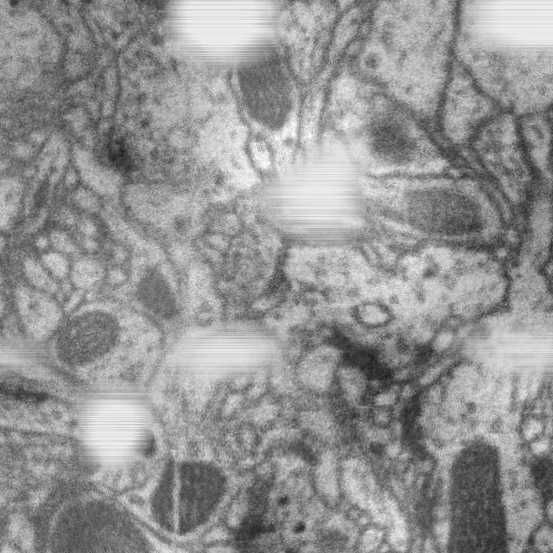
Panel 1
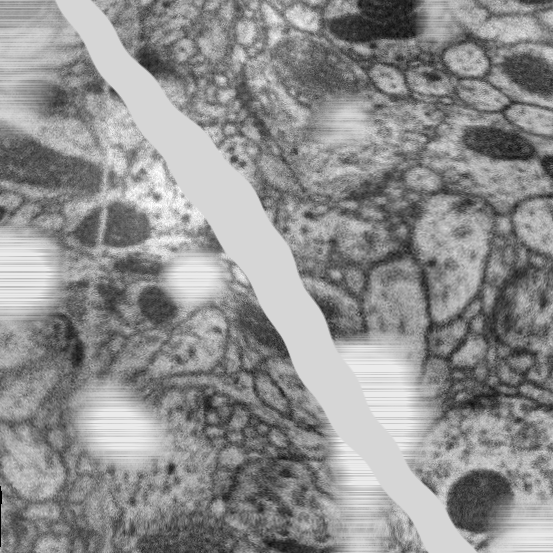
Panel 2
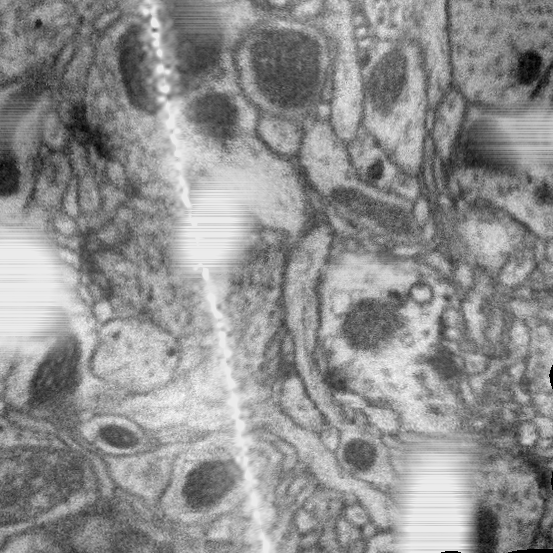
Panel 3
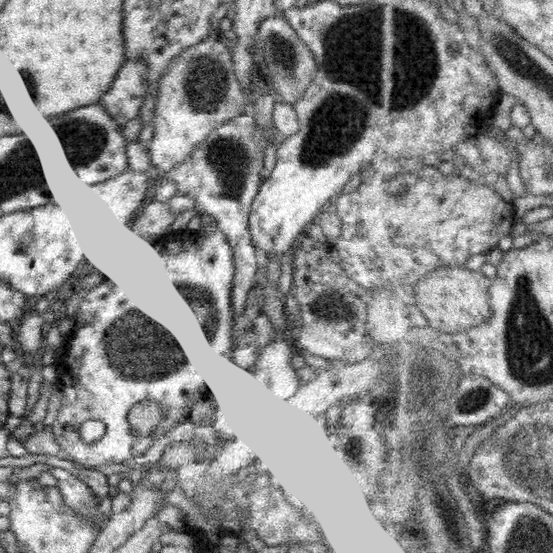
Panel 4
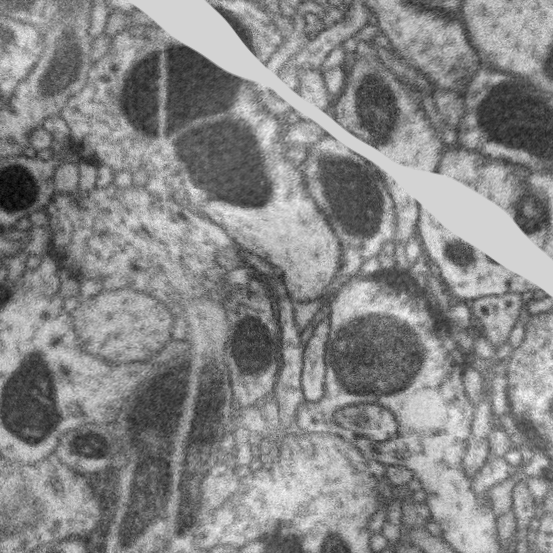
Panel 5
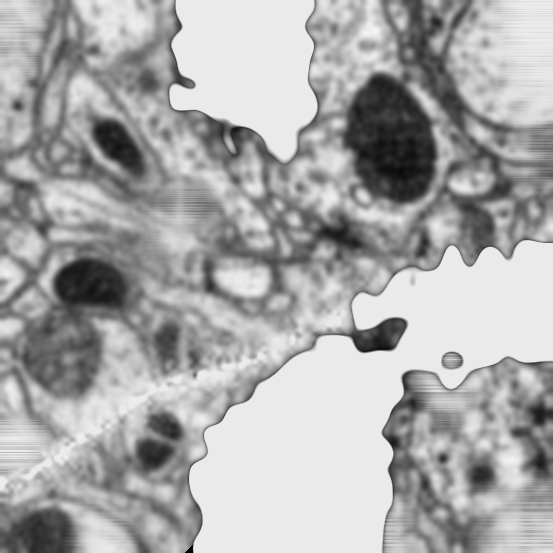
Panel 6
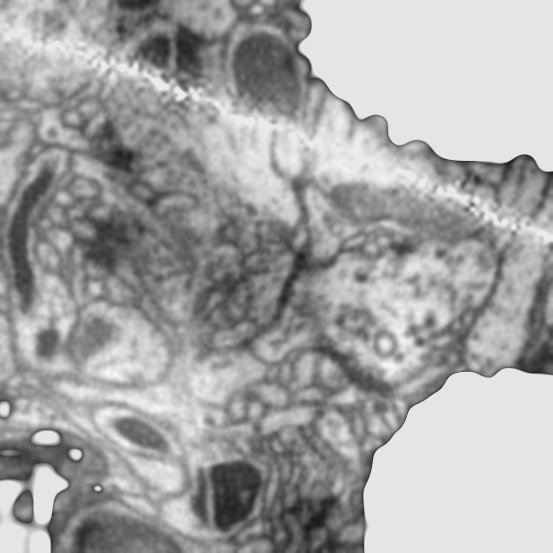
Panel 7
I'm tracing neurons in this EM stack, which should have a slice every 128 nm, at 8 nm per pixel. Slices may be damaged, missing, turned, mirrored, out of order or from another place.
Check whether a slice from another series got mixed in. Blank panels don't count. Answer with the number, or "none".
2

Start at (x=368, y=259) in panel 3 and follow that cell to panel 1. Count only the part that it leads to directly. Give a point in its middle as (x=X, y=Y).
(x=328, y=279)

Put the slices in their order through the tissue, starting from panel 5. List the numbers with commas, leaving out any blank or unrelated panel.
5, 4, 3, 7, 1, 6

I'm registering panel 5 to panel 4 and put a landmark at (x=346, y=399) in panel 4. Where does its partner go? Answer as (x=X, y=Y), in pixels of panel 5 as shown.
(x=240, y=434)

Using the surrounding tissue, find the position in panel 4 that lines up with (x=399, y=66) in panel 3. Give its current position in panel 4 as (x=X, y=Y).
(x=183, y=59)

